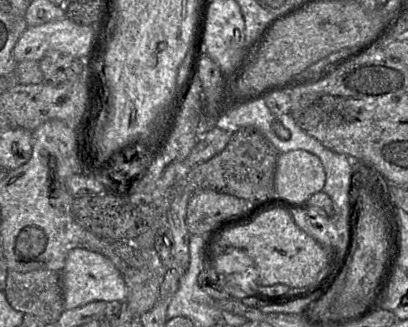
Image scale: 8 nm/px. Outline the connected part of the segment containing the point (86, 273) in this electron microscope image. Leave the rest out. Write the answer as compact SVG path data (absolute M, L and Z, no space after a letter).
M83 248L69 251L64 268L60 272L64 310L71 310L85 304L103 301L106 303L119 303L126 300L127 286L123 275L118 271L110 259Z

